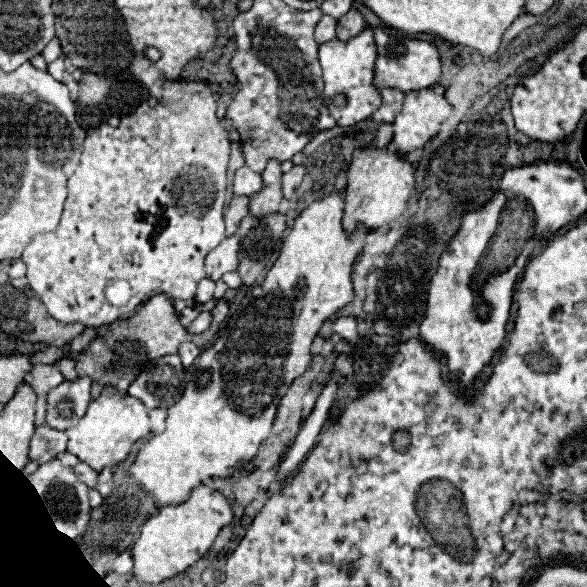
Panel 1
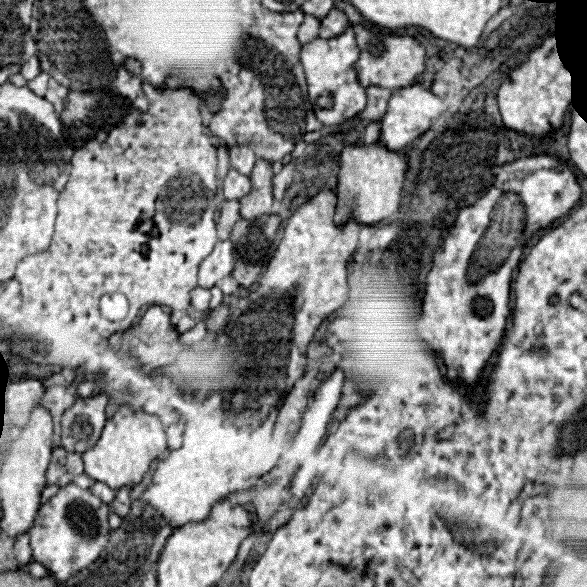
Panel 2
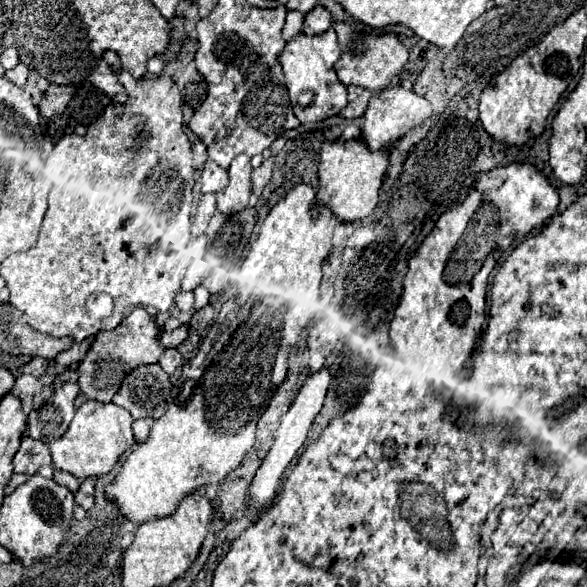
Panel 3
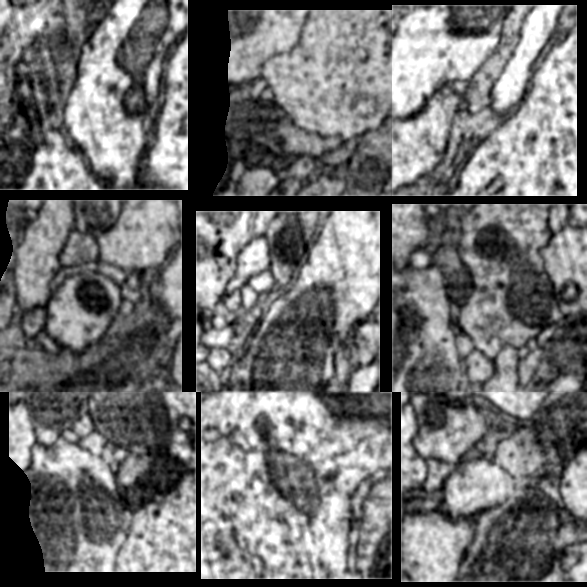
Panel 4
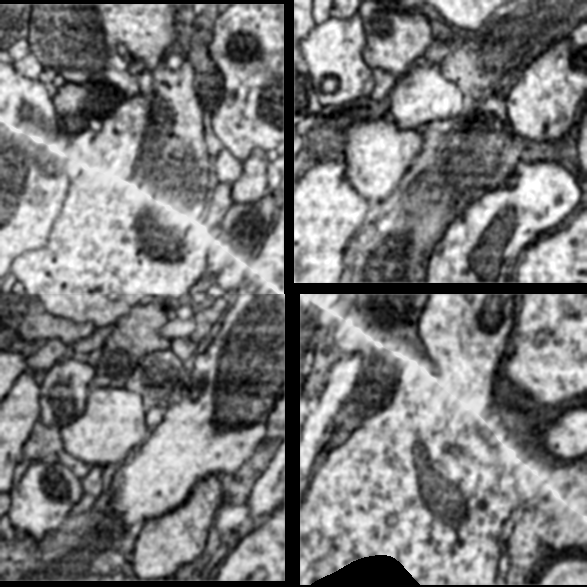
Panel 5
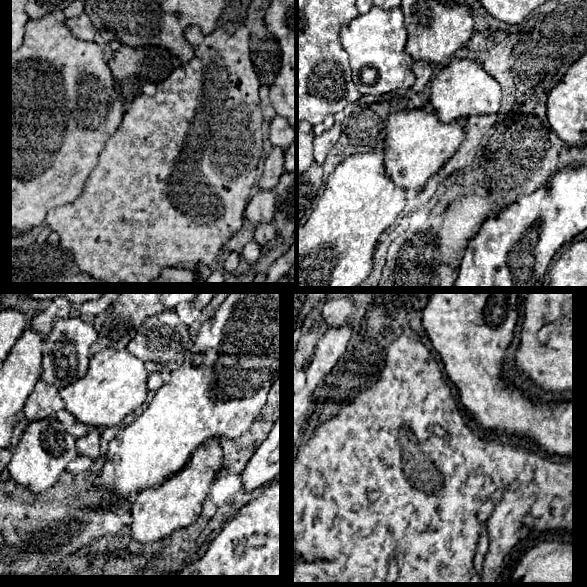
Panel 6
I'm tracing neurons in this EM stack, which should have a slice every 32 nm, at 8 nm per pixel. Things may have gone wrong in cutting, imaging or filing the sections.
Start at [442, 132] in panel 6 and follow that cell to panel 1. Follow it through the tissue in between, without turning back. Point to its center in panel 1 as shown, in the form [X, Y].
[380, 180]

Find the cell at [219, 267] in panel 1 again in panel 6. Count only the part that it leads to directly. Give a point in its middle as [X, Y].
[261, 210]

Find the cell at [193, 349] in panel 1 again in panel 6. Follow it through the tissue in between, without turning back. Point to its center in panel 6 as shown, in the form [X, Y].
[187, 312]

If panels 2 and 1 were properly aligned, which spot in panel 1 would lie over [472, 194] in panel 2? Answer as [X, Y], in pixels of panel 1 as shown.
[481, 200]

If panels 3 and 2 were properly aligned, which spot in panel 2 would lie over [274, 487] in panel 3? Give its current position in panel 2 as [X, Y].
[307, 489]

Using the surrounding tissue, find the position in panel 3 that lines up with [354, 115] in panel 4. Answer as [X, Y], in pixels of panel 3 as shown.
[90, 316]

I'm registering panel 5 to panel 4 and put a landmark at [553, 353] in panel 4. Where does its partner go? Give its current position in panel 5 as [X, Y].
[311, 144]

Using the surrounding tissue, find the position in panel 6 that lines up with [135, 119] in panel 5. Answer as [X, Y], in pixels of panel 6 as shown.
[190, 85]

